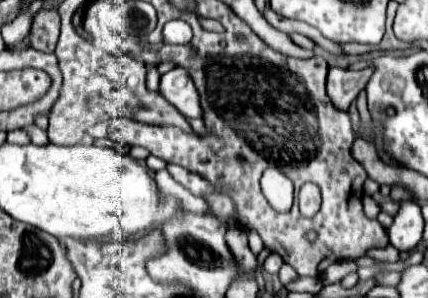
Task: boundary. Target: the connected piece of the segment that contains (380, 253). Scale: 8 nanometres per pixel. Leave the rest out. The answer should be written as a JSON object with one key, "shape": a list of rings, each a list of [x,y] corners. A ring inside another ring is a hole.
{"shape":[[[388,245],[388,247],[384,247],[384,249],[374,249],[374,251],[372,251],[372,257],[374,257],[374,259],[378,259],[378,261],[394,263],[394,261],[398,261],[398,259],[400,259],[400,251],[398,251],[396,247]]]}

